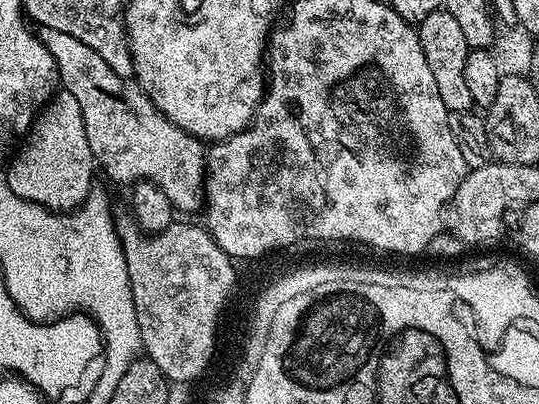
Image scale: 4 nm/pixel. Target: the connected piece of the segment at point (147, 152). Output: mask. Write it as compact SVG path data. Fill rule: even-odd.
M40 27L41 43L55 56L57 76L60 85L71 96L79 101L83 113L83 128L87 128L87 144L91 144L94 163L105 169L105 174L113 182L153 182L171 200L174 211L202 209L205 201L205 180L207 177L207 146L202 139L183 132L140 88L129 87L126 79L112 71L111 66L103 60L99 52L83 44L83 40L75 40L75 36L67 36L67 32L55 32L55 28Z

